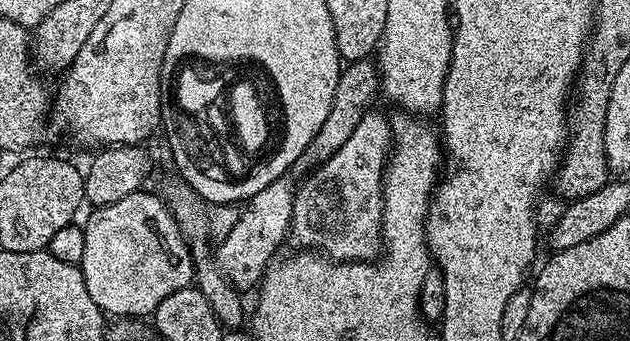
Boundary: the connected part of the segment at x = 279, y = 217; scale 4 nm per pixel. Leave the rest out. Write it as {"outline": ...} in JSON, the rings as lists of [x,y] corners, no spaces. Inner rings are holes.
{"outline":[[[362,59],[360,61],[351,62],[343,67],[343,71],[337,80],[336,93],[332,100],[332,109],[328,112],[328,117],[324,120],[323,127],[312,138],[308,148],[300,154],[291,166],[291,173],[282,174],[272,184],[268,184],[266,188],[262,188],[256,196],[250,198],[245,205],[246,209],[231,226],[228,234],[223,238],[219,246],[215,247],[213,256],[223,274],[231,282],[231,285],[240,292],[247,292],[253,285],[254,287],[265,277],[265,273],[269,264],[273,261],[274,255],[278,246],[287,239],[290,229],[292,216],[292,208],[294,207],[294,196],[297,190],[297,179],[293,178],[293,174],[297,176],[305,175],[317,167],[320,163],[326,162],[340,150],[341,145],[352,136],[352,132],[356,130],[356,125],[360,122],[363,116],[373,107],[371,106],[375,96],[379,95],[381,89],[381,77],[378,73],[377,65],[371,59]]]}

